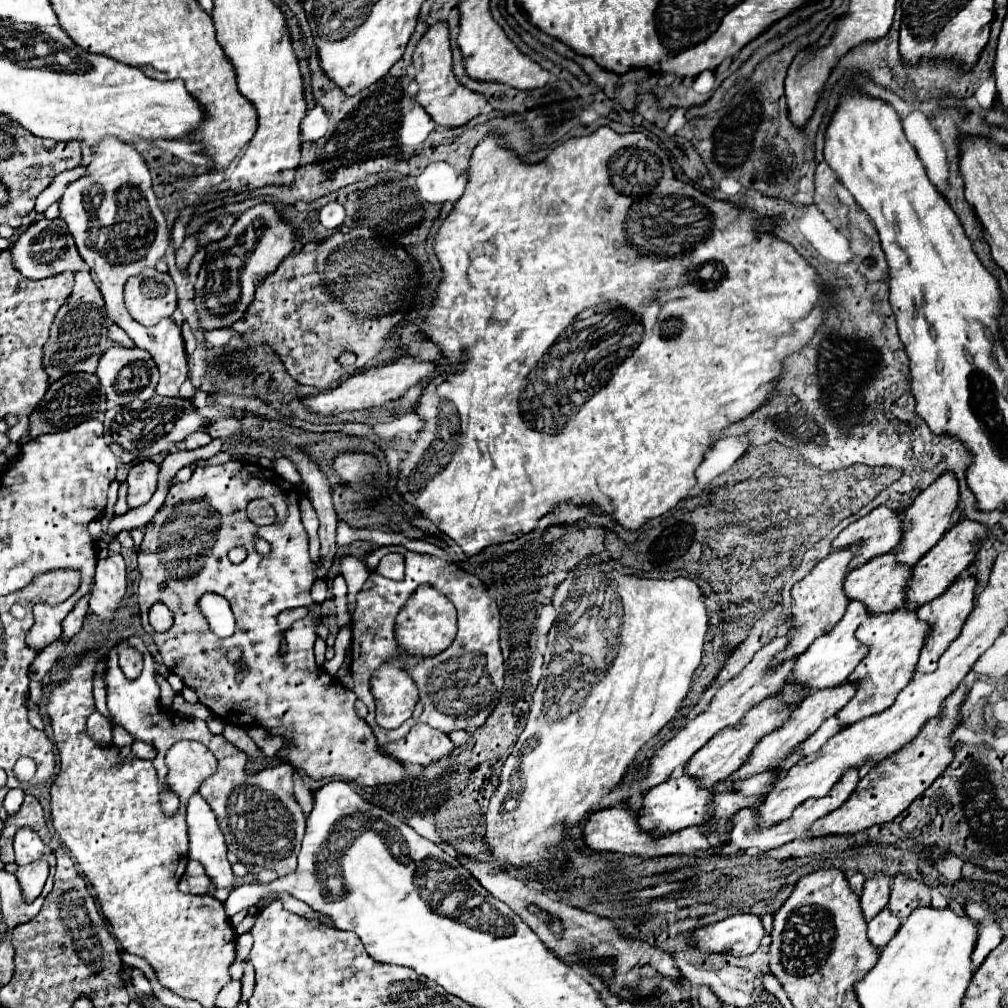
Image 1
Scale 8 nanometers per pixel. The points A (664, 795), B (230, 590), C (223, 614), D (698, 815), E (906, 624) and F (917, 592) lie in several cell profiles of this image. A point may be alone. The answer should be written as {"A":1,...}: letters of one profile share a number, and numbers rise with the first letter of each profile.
{"A":1,"B":2,"C":3,"D":1,"E":4,"F":5}

